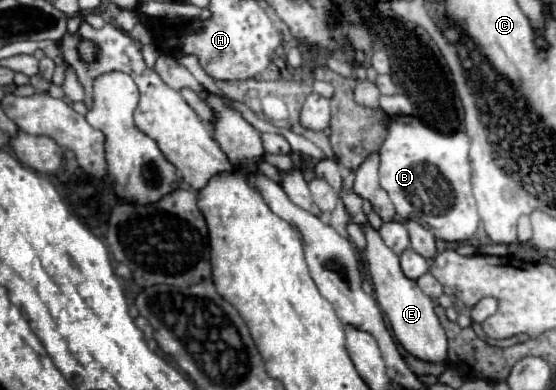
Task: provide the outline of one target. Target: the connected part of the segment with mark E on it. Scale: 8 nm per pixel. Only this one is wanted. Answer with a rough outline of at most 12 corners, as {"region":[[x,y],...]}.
{"region":[[336,159],[316,165],[366,237],[376,301],[400,345],[446,359],[434,301],[408,279],[398,255],[346,191]]}

